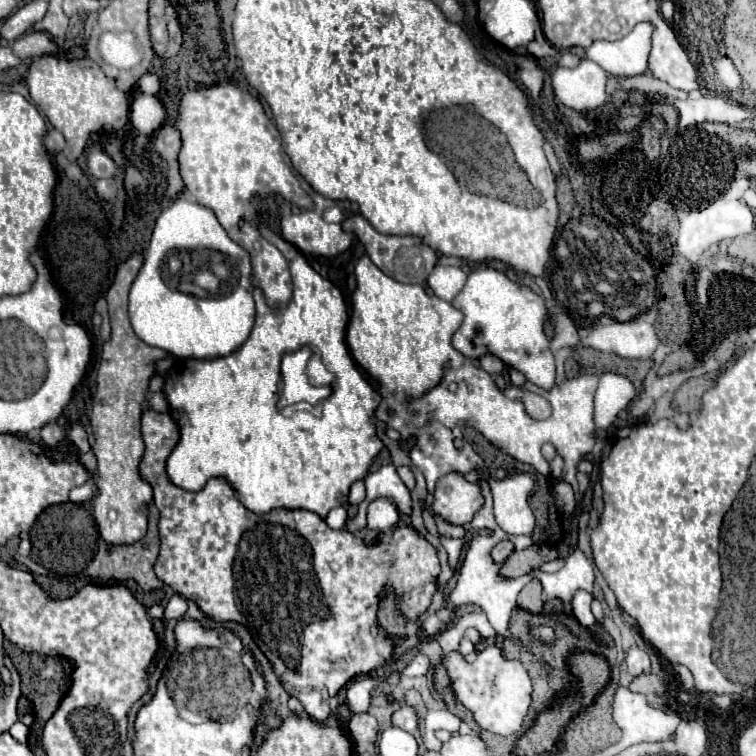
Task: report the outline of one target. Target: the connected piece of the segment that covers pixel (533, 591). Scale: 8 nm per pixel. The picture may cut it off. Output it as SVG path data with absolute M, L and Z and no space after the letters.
M532 580L520 596L520 606L532 614L540 614L542 612L542 586L538 580Z

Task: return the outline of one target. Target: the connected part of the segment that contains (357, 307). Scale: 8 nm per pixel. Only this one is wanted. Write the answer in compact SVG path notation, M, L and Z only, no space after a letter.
M368 256L358 258L356 262L356 280L358 288L352 296L352 311L346 332L346 342L356 362L382 386L382 404L376 410L376 418L386 422L390 428L396 428L404 442L412 442L412 448L408 450L414 466L424 474L428 492L434 492L434 484L440 476L459 472L463 475L478 470L482 476L478 480L478 486L482 486L482 494L492 494L488 480L486 480L486 466L482 466L480 456L474 454L472 446L468 446L462 436L464 428L474 428L482 432L482 436L494 444L500 452L516 458L518 462L526 462L534 466L540 474L546 476L546 460L540 452L542 444L568 444L558 446L558 450L592 450L594 442L590 434L594 434L594 392L596 392L596 378L594 376L578 376L578 378L566 378L564 366L558 366L556 370L556 386L546 392L536 388L534 384L528 384L526 388L532 392L540 392L546 400L552 404L552 416L544 422L532 420L524 406L520 402L512 402L496 388L492 376L476 368L472 360L456 352L452 348L452 334L460 326L460 310L456 310L450 302L440 300L438 296L428 296L422 284L402 284L394 278L386 276L382 270L378 270Z

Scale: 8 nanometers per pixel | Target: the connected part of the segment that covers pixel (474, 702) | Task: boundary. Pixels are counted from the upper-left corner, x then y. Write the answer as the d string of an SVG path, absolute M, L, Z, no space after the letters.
M492 644L484 648L474 662L466 662L460 652L452 652L446 656L444 666L448 668L456 698L474 714L480 728L500 736L514 734L522 728L526 710L530 706L532 684L526 668L518 660L506 660L502 650Z

